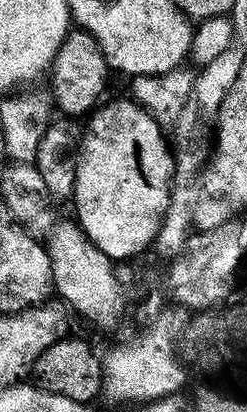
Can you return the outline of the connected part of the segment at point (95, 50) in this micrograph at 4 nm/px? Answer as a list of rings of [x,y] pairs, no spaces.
[[[80,28],[70,29],[65,35],[63,44],[59,44],[59,52],[55,52],[52,67],[47,74],[51,101],[64,117],[84,119],[92,115],[93,111],[98,109],[102,99],[106,97],[104,96],[105,85],[108,84],[109,77],[111,77],[109,65],[95,36]]]

